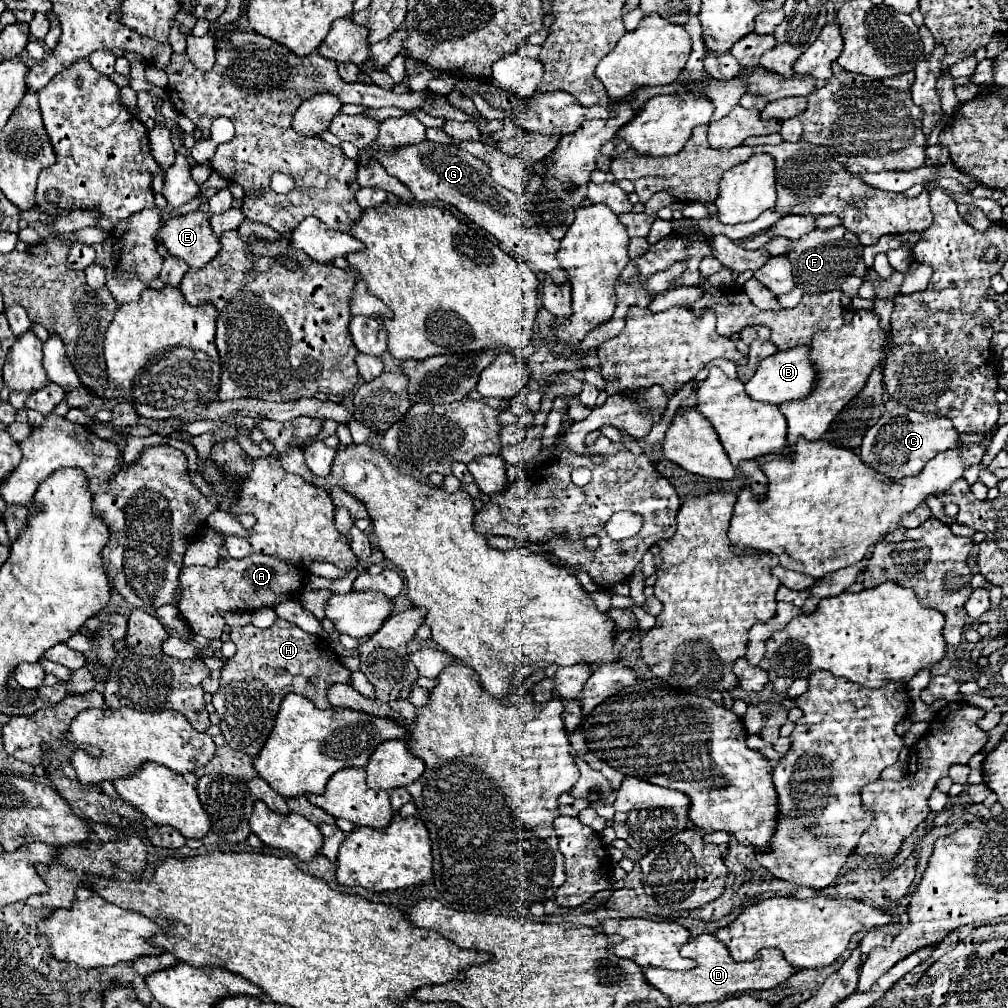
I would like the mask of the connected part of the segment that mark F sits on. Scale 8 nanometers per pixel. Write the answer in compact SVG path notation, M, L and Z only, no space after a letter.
M844 226L828 228L828 230L812 230L810 234L802 236L800 240L794 242L792 250L788 252L788 260L794 270L794 282L796 286L806 292L806 294L822 294L830 290L838 290L840 284L848 276L858 276L864 278L866 266L862 262L862 242L858 236Z

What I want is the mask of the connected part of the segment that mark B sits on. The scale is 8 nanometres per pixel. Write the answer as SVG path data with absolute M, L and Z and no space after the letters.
M794 346L782 352L776 352L768 358L764 358L756 370L756 374L744 384L746 394L752 400L758 402L768 402L768 404L782 404L788 400L802 398L804 394L810 394L814 386L814 368L808 362L808 348L804 346Z

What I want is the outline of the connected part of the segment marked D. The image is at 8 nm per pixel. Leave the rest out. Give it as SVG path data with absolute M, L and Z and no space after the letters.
M700 934L696 938L690 938L690 942L686 942L680 948L680 954L696 960L698 966L692 970L686 970L686 972L672 972L672 970L664 970L664 968L642 968L646 982L650 986L654 986L656 990L660 990L662 994L666 994L670 1002L678 1002L678 1004L702 1004L702 1002L722 1000L734 992L774 988L780 982L784 982L790 974L796 972L796 968L790 966L784 960L784 956L780 954L780 950L776 950L776 948L760 950L756 960L736 962L728 954L728 948L722 942L714 940L712 934Z

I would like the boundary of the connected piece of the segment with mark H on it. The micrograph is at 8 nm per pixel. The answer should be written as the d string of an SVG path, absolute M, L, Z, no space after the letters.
M278 618L266 630L260 630L252 624L248 624L244 628L232 628L230 640L236 644L236 654L224 662L222 676L220 676L220 688L218 688L218 694L212 696L212 704L216 708L216 714L222 720L220 728L222 728L222 734L228 742L228 746L242 750L248 756L256 756L262 750L262 746L266 744L266 740L272 732L272 726L274 726L278 706L288 692L302 694L302 696L310 698L312 702L318 702L318 706L322 702L324 708L328 708L326 690L332 684L350 684L350 670L340 664L338 656L334 654L334 648L326 640L304 632L296 624L290 624L282 618Z

